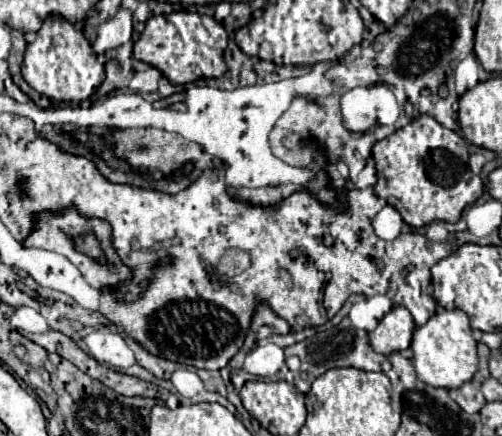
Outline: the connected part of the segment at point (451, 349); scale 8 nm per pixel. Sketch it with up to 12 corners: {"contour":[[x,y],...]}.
{"contour":[[443,310],[411,342],[417,378],[459,388],[477,372],[463,310]]}

